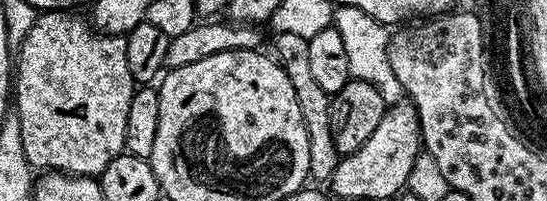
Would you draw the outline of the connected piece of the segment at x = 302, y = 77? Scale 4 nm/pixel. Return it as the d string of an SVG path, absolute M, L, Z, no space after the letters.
M279 32L273 37L274 52L284 74L288 74L288 82L292 82L292 90L296 90L296 102L300 102L300 114L304 114L304 122L308 130L308 154L310 155L310 174L316 181L329 181L336 170L339 154L332 142L332 126L330 125L331 93L320 90L316 78L312 78L312 69L308 66L308 40L297 34Z

